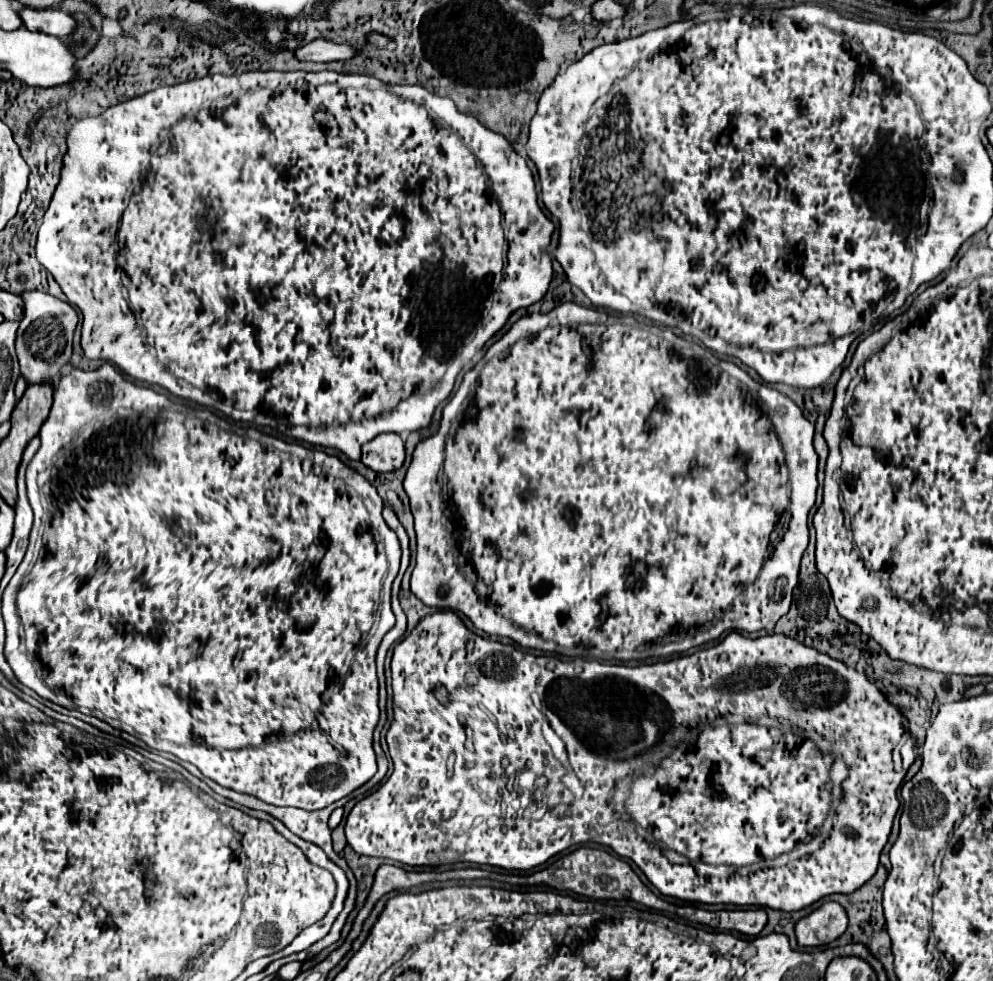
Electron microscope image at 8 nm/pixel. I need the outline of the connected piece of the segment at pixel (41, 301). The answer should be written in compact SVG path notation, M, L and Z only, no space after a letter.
M26 291L24 315L16 335L16 353L20 361L20 371L28 383L56 383L60 379L60 367L70 361L72 355L72 335L78 325L78 315L70 303L60 301L42 291Z

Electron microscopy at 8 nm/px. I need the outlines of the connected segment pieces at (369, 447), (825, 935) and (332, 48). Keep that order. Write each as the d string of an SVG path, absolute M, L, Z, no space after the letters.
M384 433L362 447L362 463L376 473L390 473L404 463L404 441L396 433Z
M824 903L796 923L800 947L822 947L836 941L848 927L848 915L838 903Z
M316 39L308 45L304 45L302 49L298 49L296 57L300 61L348 61L348 59L356 57L358 51L360 49L356 49L352 45L338 45L332 41Z

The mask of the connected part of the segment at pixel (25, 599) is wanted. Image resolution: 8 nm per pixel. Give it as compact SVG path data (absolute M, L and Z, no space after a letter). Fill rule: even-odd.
M104 363L102 367L98 367L94 371L72 369L70 375L66 375L66 377L62 377L58 381L58 385L54 389L54 405L52 405L52 411L50 411L48 419L44 421L38 437L42 439L42 445L40 445L40 449L38 449L36 455L50 455L52 457L52 465L48 465L48 469L44 469L44 473L40 475L42 477L42 493L46 495L46 503L48 503L46 505L46 511L48 511L48 515L52 519L52 525L50 525L48 533L44 533L44 549L40 549L40 561L36 561L36 565L28 571L28 577L24 577L22 587L20 587L20 591L16 595L16 617L20 617L20 629L24 629L24 637L20 637L20 641L6 641L6 647L4 647L6 661L10 663L16 679L22 685L30 687L32 691L36 691L40 697L44 697L44 699L48 699L48 701L52 701L56 705L62 705L66 709L76 709L76 711L80 711L80 707L82 707L82 713L84 711L90 711L88 715L94 715L94 717L110 723L116 729L122 729L122 731L130 733L130 735L136 735L148 747L158 749L158 751L172 753L178 759L196 765L202 771L204 777L220 783L222 787L230 787L234 791L248 793L252 797L258 797L258 799L270 803L270 805L298 807L298 809L306 809L306 811L316 811L316 809L328 807L330 803L340 801L342 797L350 795L354 789L358 789L366 781L370 781L374 777L374 773L376 773L373 733L374 727L378 723L378 717L380 717L380 711L378 711L378 677L374 659L376 659L376 654L383 636L388 632L388 629L372 629L372 627L380 619L380 595L382 595L382 599L390 599L390 591L388 591L390 589L390 585L388 585L390 573L386 573L390 569L390 557L394 557L392 561L396 561L396 563L400 561L398 559L398 549L396 549L396 555L390 555L388 553L388 547L396 547L396 545L386 543L386 539L384 539L384 533L392 533L392 531L388 527L384 527L382 521L376 521L370 515L370 507L376 507L376 513L382 513L382 507L384 507L380 495L370 485L370 481L364 479L362 475L358 475L358 472L348 467L348 465L340 461L338 457L334 457L334 455L328 455L324 451L312 451L312 449L306 449L306 447L302 447L298 443L294 443L294 445L284 443L284 441L280 441L280 439L276 439L272 435L264 435L264 433L252 429L252 427L226 425L224 421L220 421L208 409L194 409L194 407L188 407L184 403L174 403L166 395L160 395L160 393L156 393L150 387L134 385L132 381L124 379L114 369L114 365L110 365L110 363ZM368 515L370 515L370 521L372 521L372 529L376 529L376 533L380 533L380 545L384 545L386 553L374 541L374 535L370 531Z

